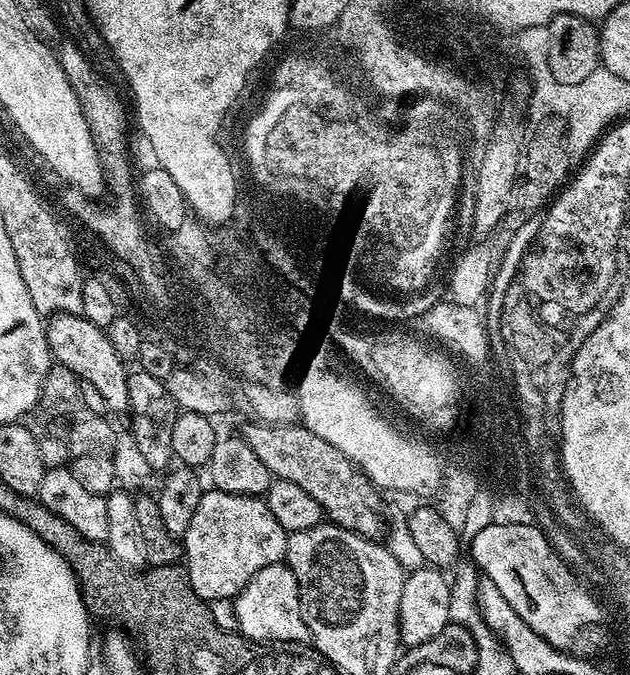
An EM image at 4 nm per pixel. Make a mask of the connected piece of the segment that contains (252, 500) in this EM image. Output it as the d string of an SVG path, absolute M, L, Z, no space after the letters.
M205 491L182 537L183 563L191 586L201 599L231 601L258 570L279 564L288 554L289 533L278 526L267 503L258 496Z

